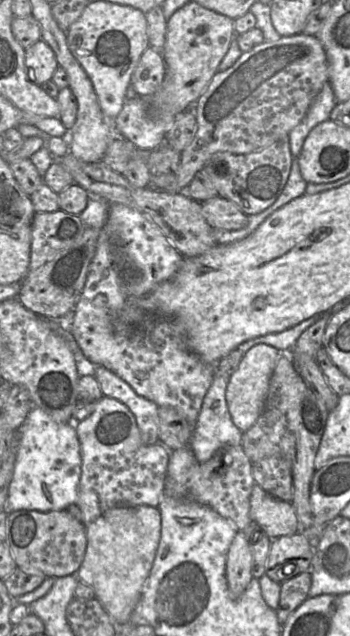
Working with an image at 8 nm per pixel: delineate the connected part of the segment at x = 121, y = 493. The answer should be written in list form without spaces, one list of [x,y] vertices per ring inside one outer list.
[[[103,396],[94,411],[74,425],[82,455],[76,504],[81,510],[81,522],[85,526],[115,507],[159,506],[164,492],[170,451],[161,443],[143,443],[136,419],[123,403]]]

